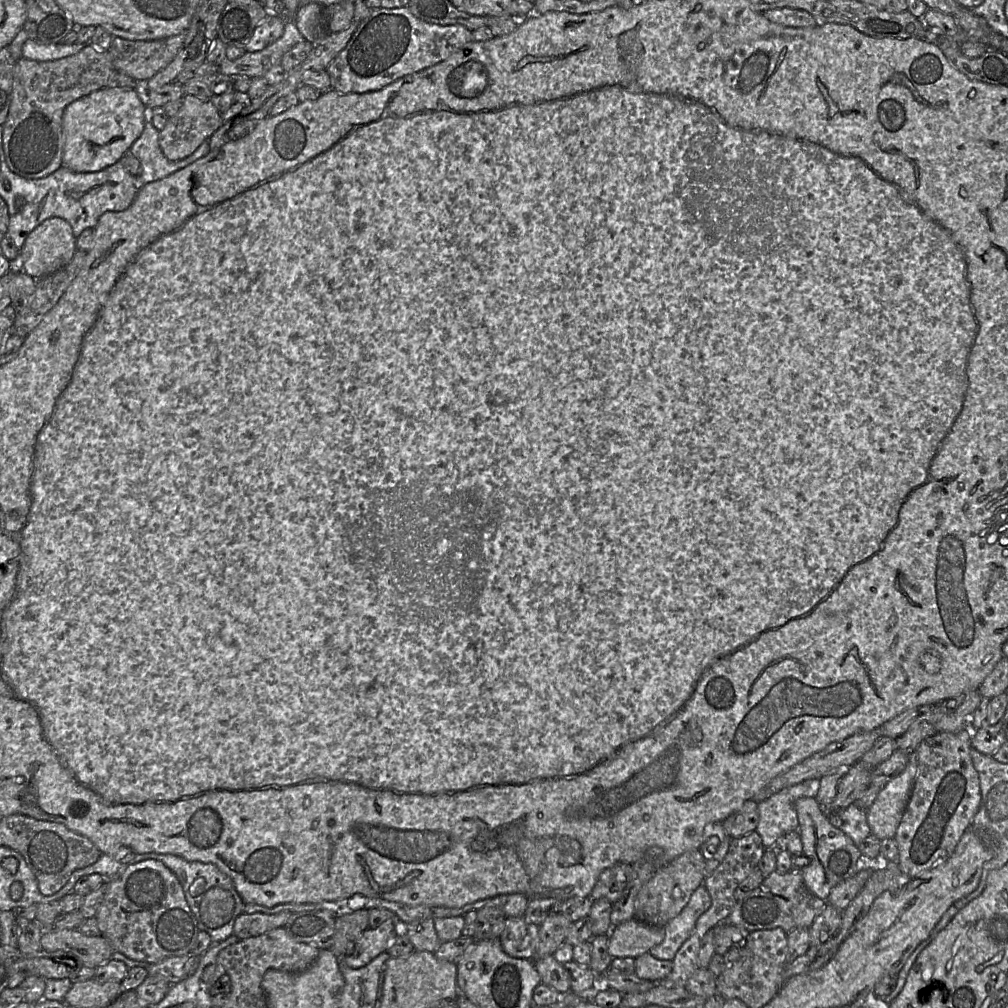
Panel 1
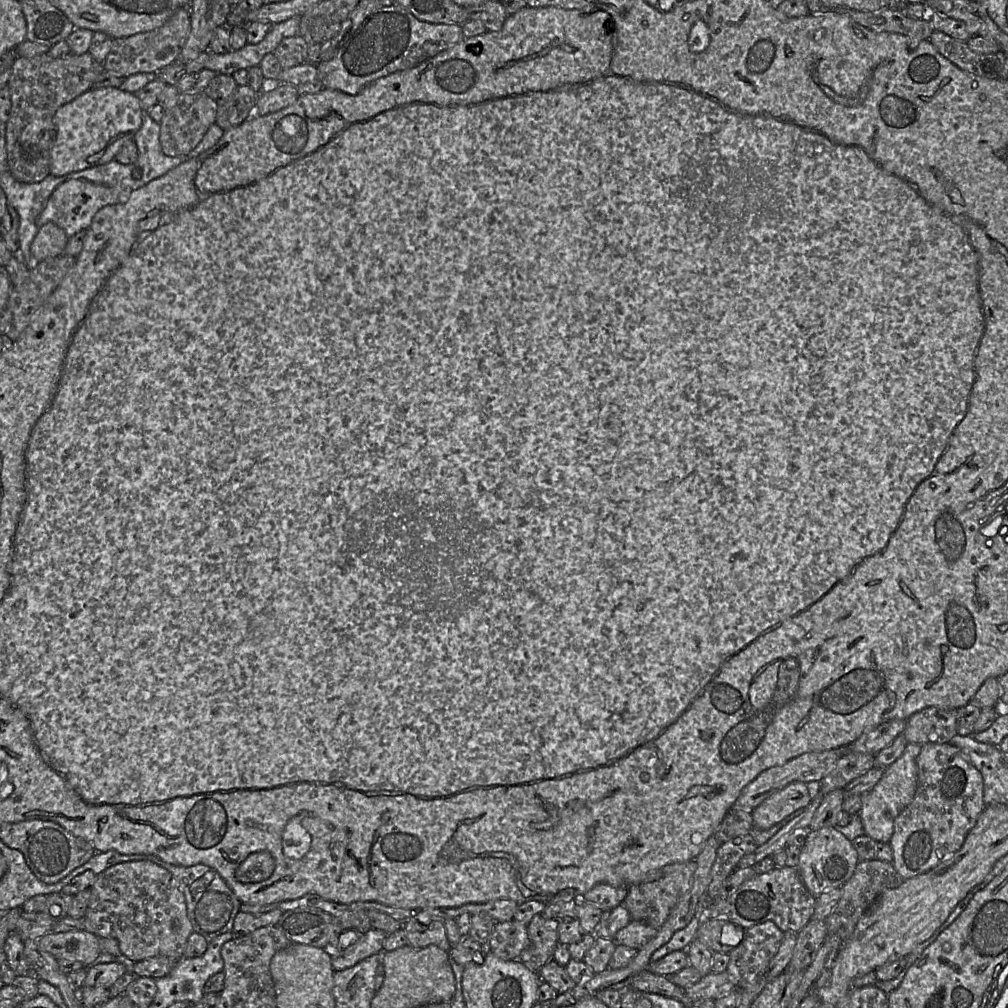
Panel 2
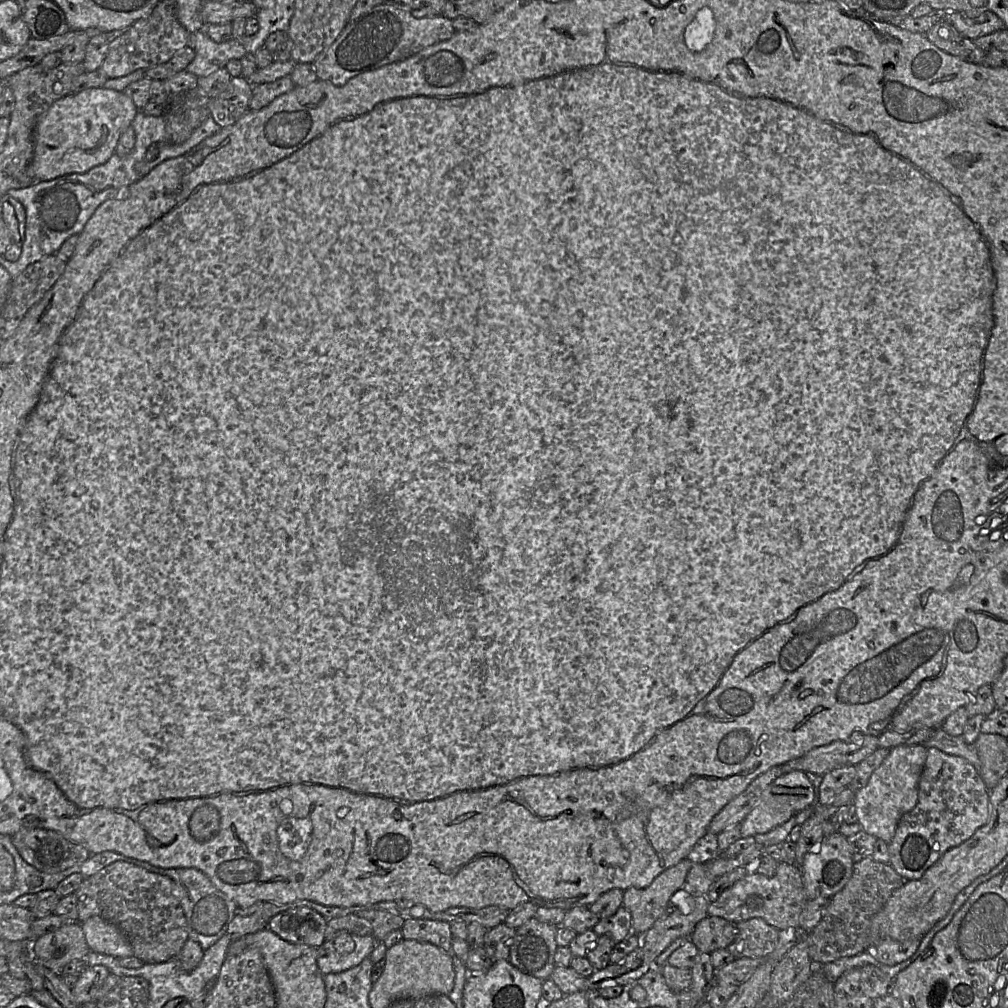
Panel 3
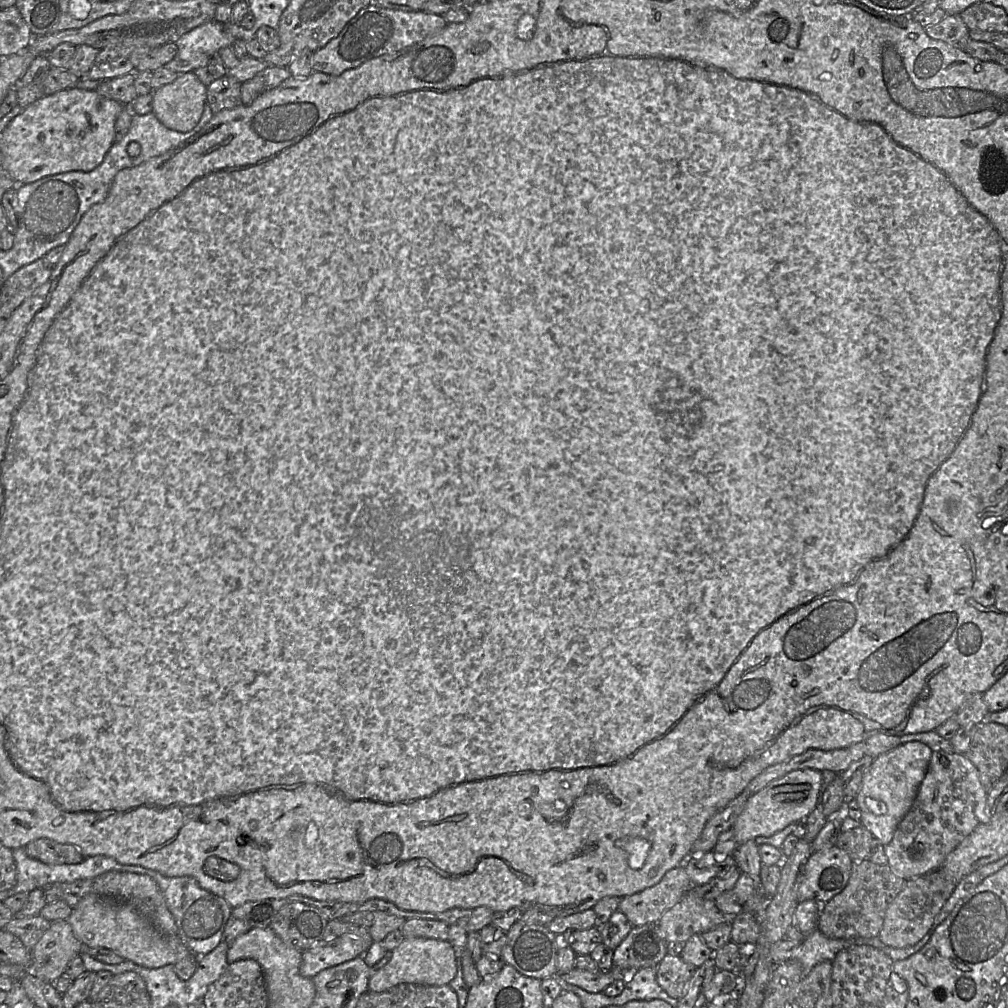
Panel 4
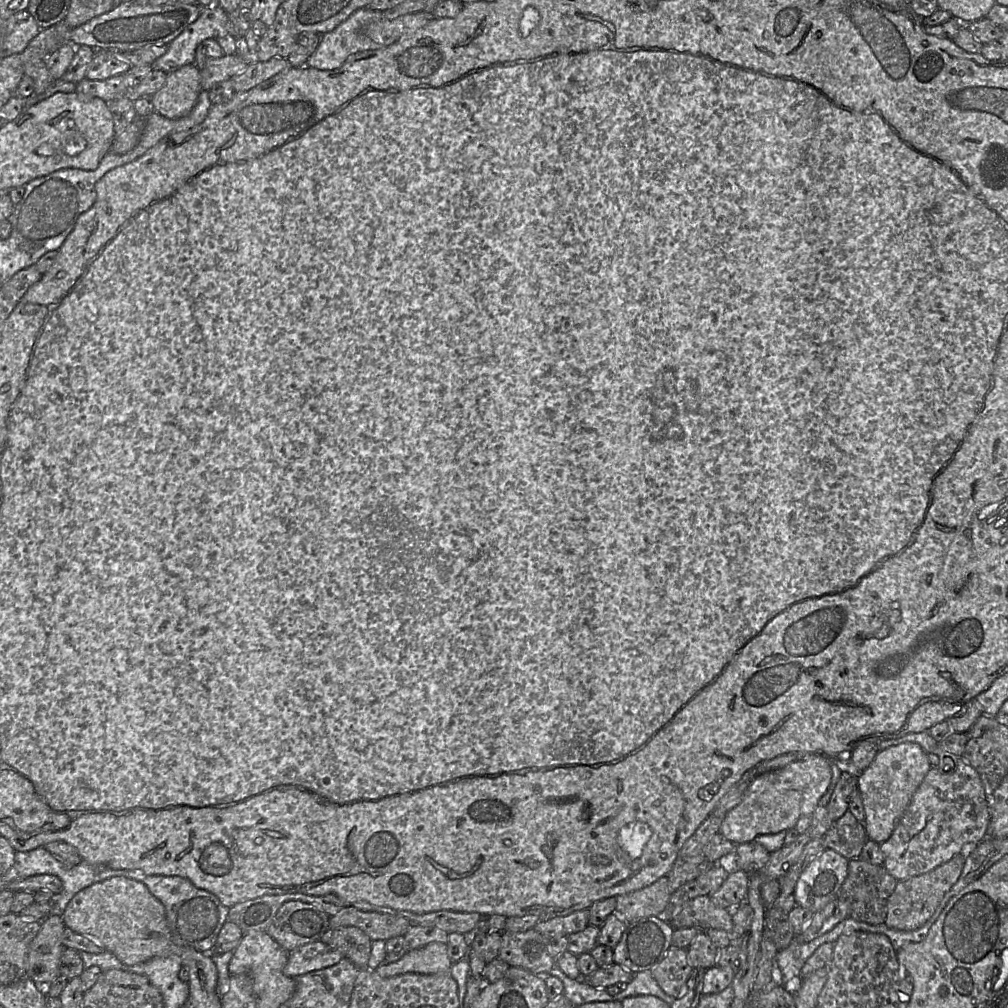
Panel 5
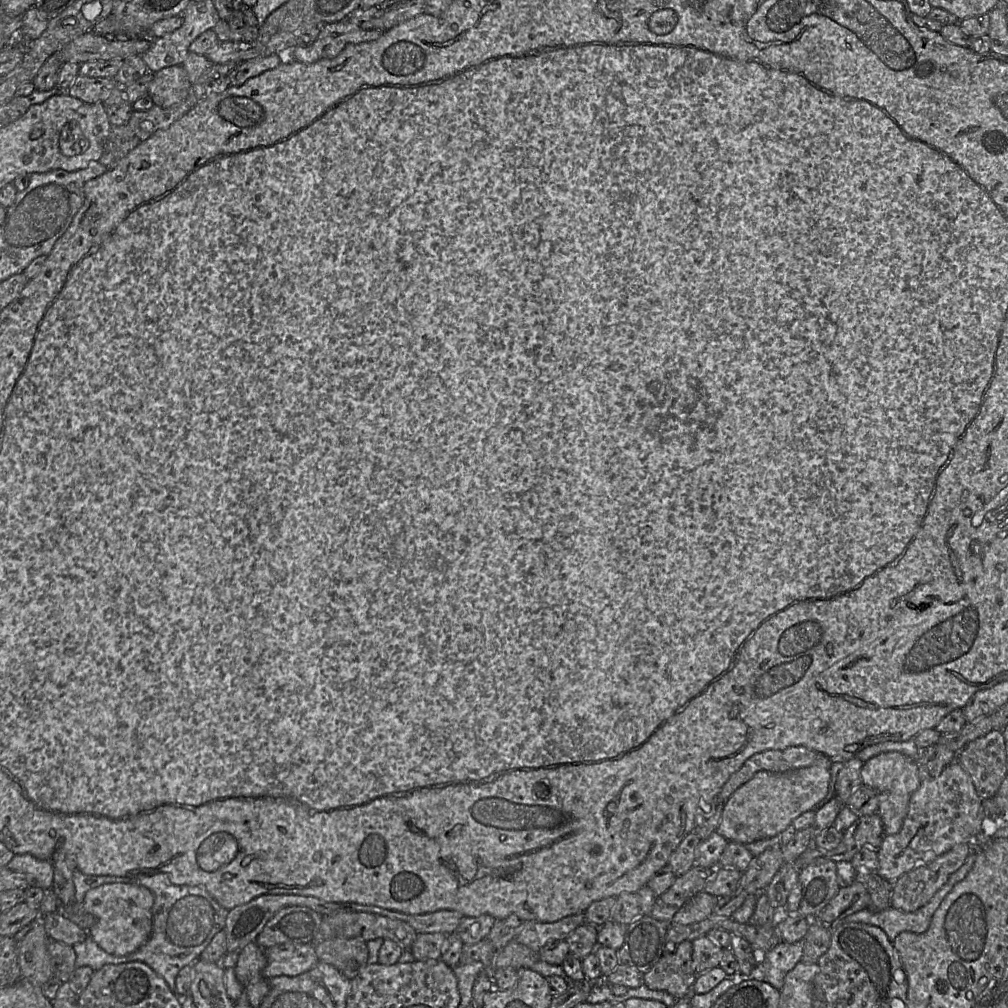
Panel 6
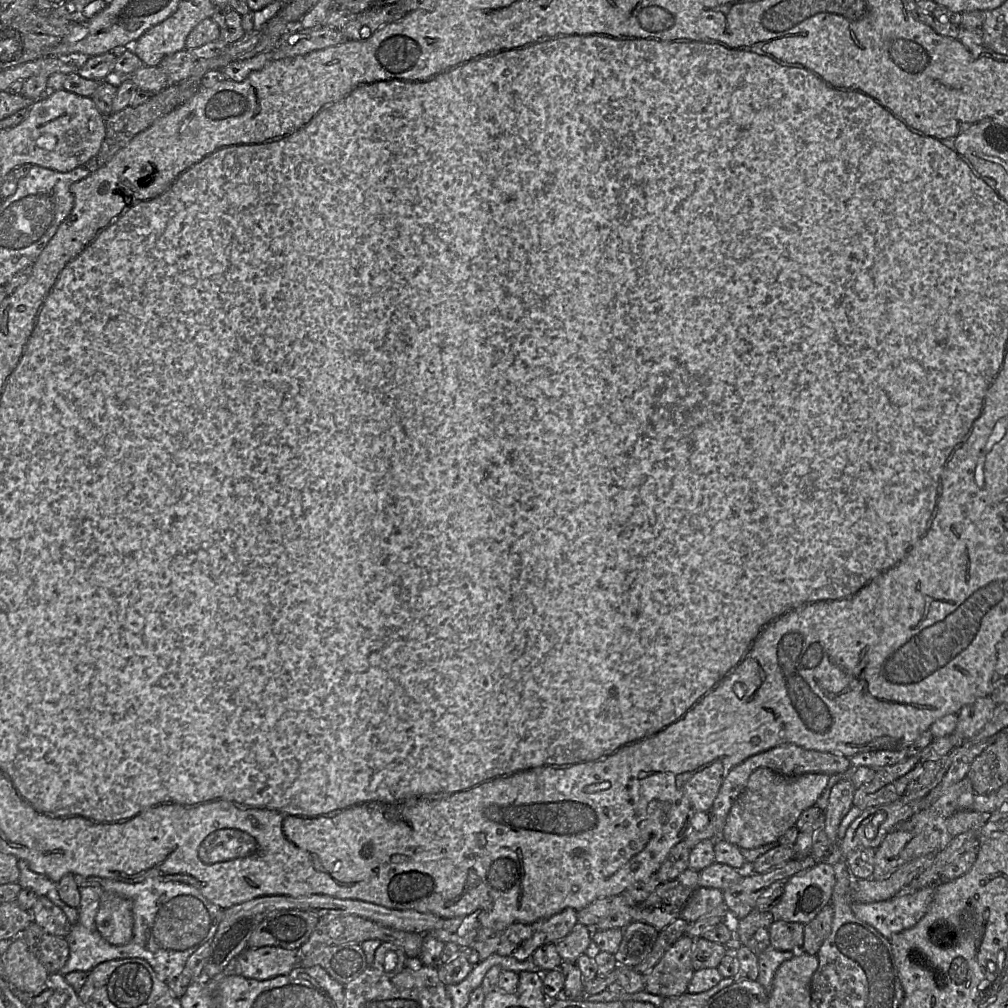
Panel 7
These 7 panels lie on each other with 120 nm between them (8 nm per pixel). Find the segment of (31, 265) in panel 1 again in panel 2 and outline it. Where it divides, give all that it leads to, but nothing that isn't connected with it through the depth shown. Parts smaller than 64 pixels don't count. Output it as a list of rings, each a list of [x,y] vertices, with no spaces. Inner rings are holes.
[[[49,222],[43,225],[36,234],[30,247],[31,255],[41,262],[47,258],[65,254],[68,239],[63,229]]]

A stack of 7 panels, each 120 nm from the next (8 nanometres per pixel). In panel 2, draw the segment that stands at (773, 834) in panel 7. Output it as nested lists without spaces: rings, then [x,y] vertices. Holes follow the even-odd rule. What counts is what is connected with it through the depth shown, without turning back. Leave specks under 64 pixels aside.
[[[791,782],[751,811],[753,828],[769,829],[798,809],[805,809],[811,800],[806,783]]]

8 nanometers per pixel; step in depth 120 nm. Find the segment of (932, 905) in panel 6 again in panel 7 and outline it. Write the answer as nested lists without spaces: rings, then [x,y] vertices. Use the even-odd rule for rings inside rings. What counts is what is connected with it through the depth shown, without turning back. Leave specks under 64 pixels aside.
[[[927,886],[918,890],[906,889],[883,901],[853,901],[851,909],[858,919],[890,940],[894,934],[909,929],[920,921],[930,906],[934,890],[935,886]]]

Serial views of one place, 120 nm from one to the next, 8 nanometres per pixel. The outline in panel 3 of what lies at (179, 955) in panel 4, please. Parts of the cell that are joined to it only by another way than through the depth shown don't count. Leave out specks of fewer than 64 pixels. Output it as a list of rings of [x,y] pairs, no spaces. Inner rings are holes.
[[[99,916],[80,922],[90,951],[116,958],[133,956],[133,949],[123,932]]]

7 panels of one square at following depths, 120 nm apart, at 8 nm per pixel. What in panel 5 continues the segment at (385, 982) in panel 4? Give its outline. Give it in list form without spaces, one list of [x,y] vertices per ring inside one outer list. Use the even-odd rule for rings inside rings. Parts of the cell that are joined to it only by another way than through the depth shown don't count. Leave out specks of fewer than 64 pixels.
[[[430,943],[422,948],[409,950],[398,961],[382,964],[375,972],[382,978],[390,978],[405,973],[437,974],[448,973],[453,962],[444,943]]]

